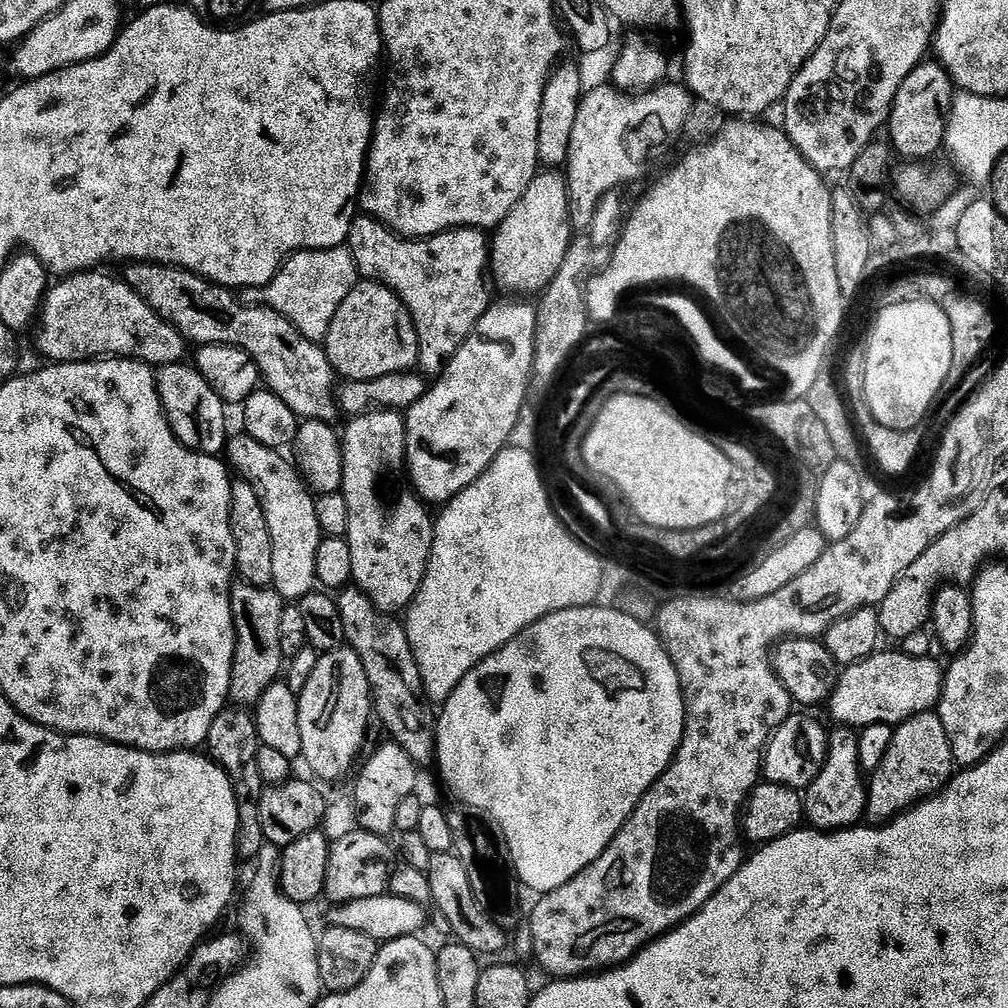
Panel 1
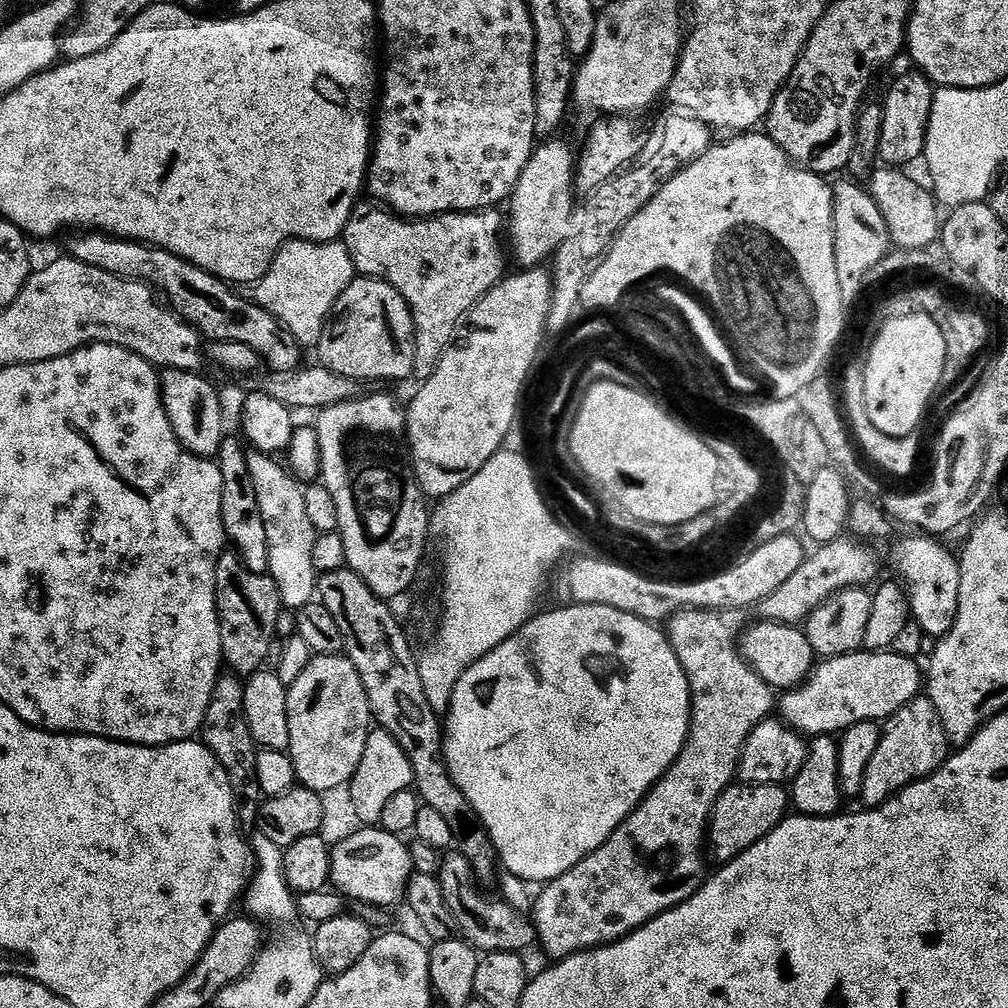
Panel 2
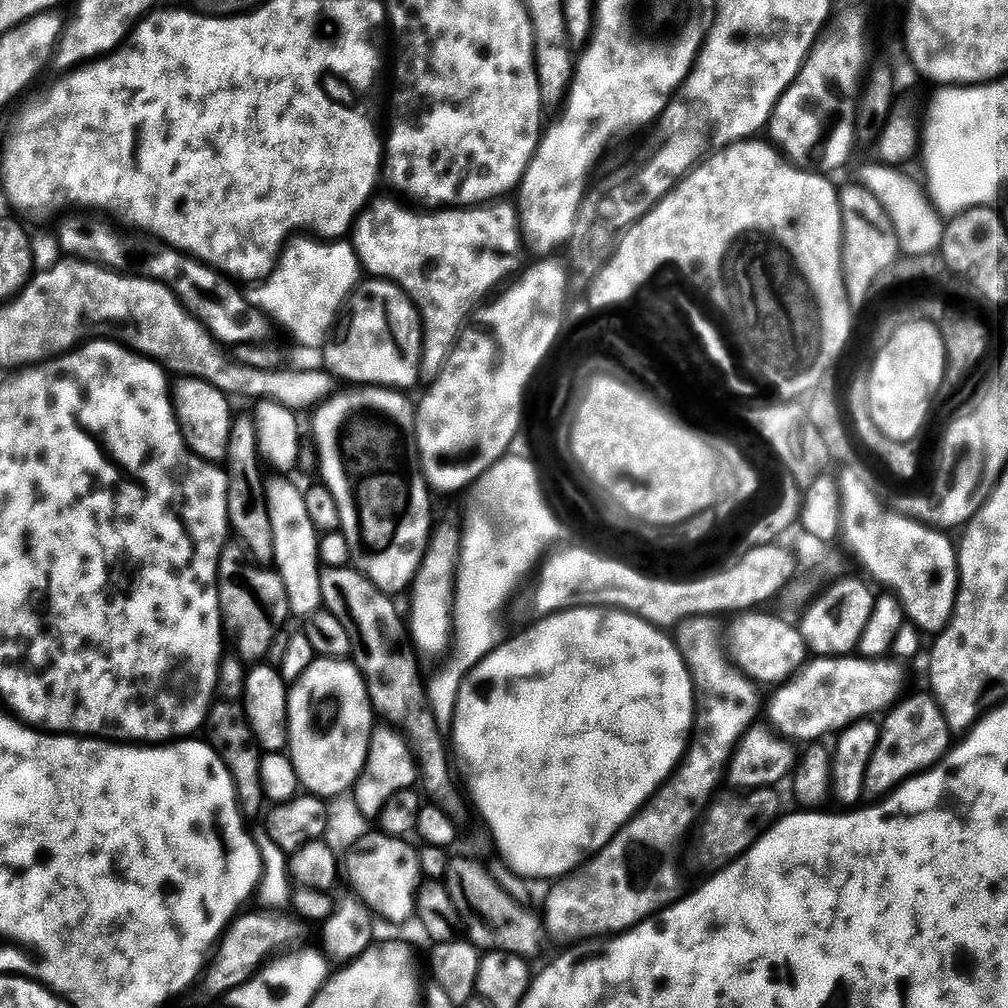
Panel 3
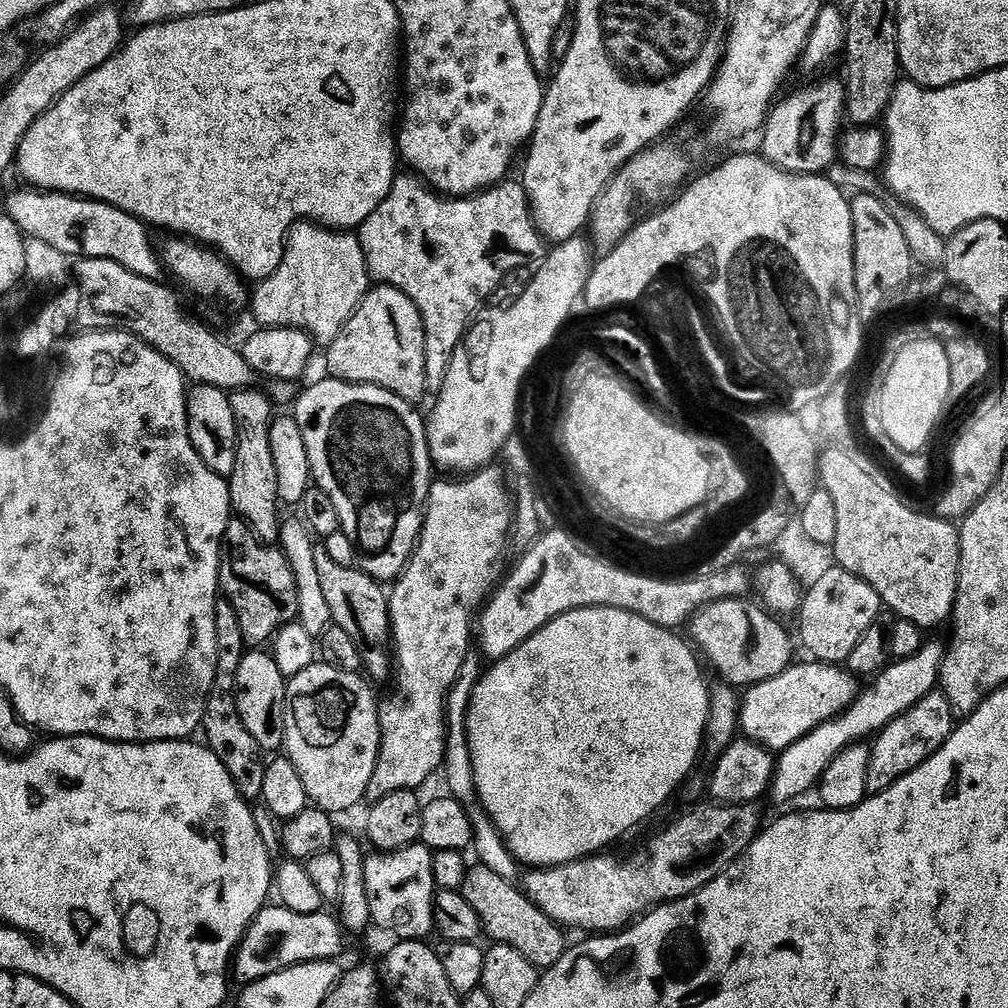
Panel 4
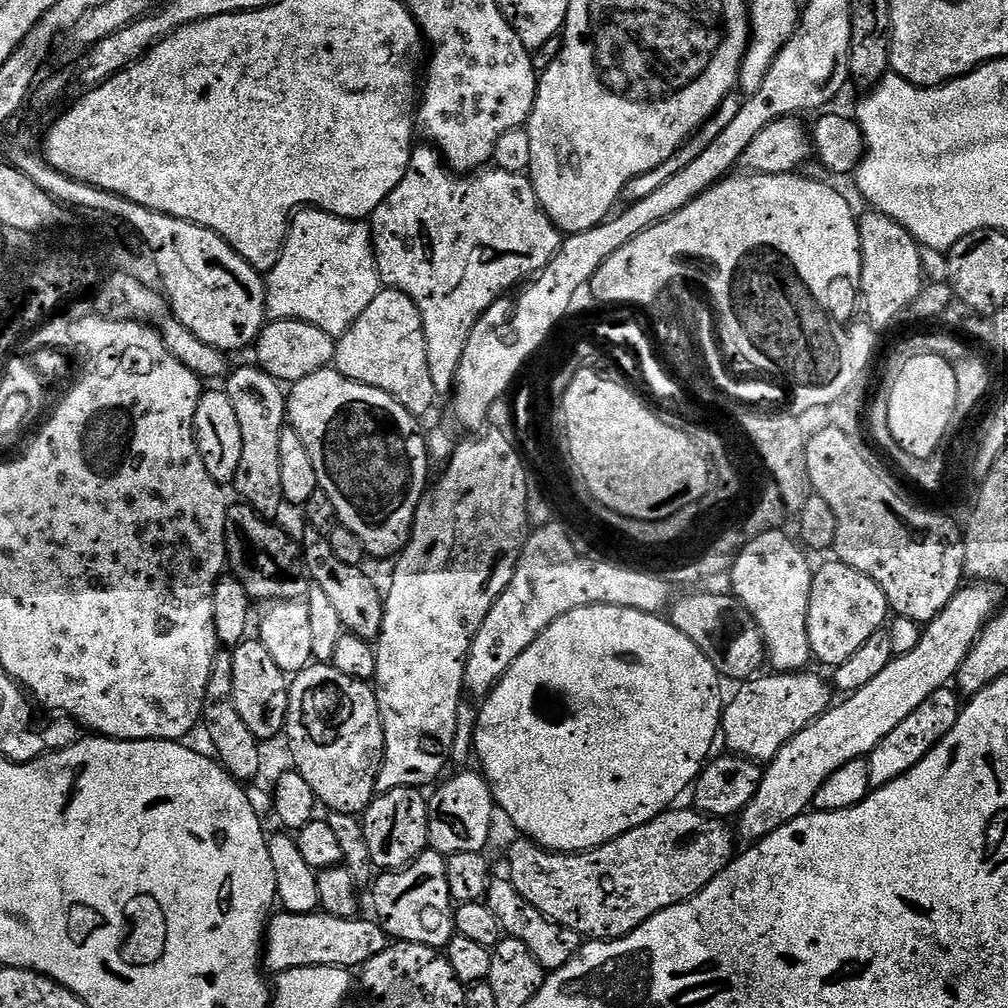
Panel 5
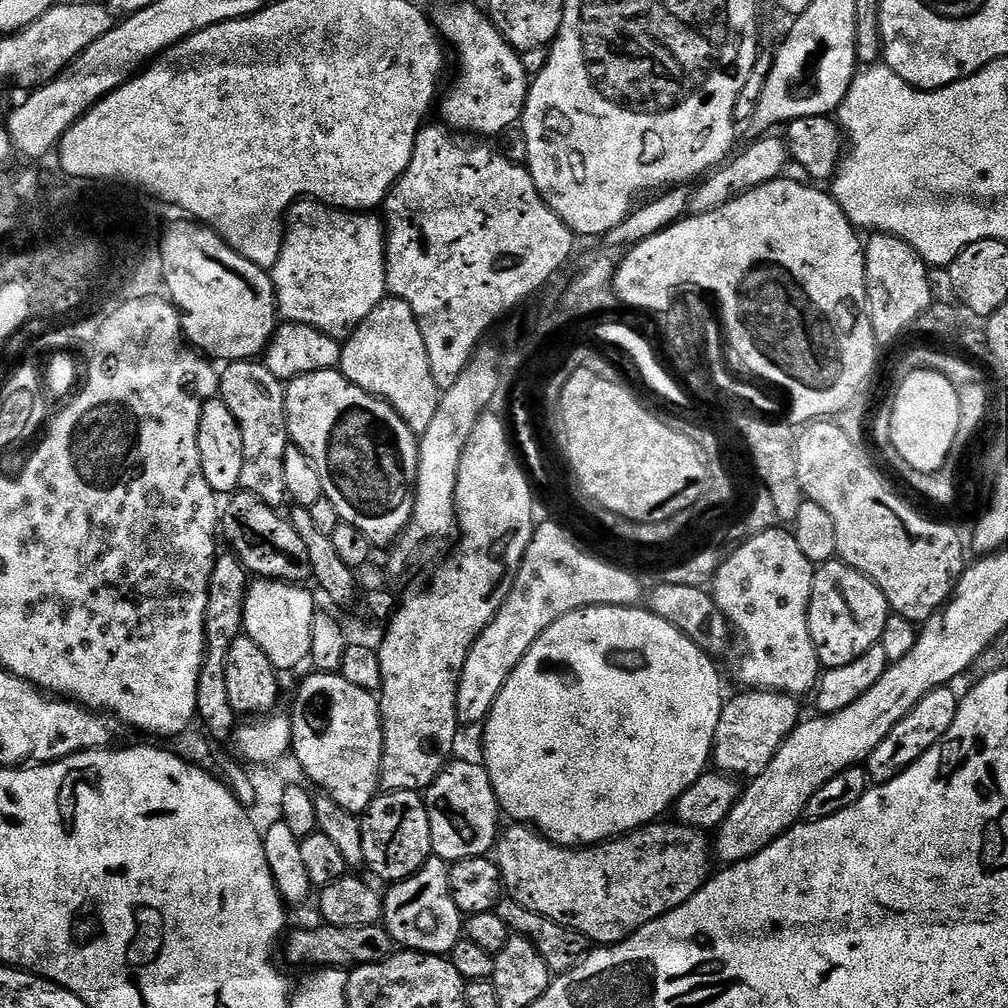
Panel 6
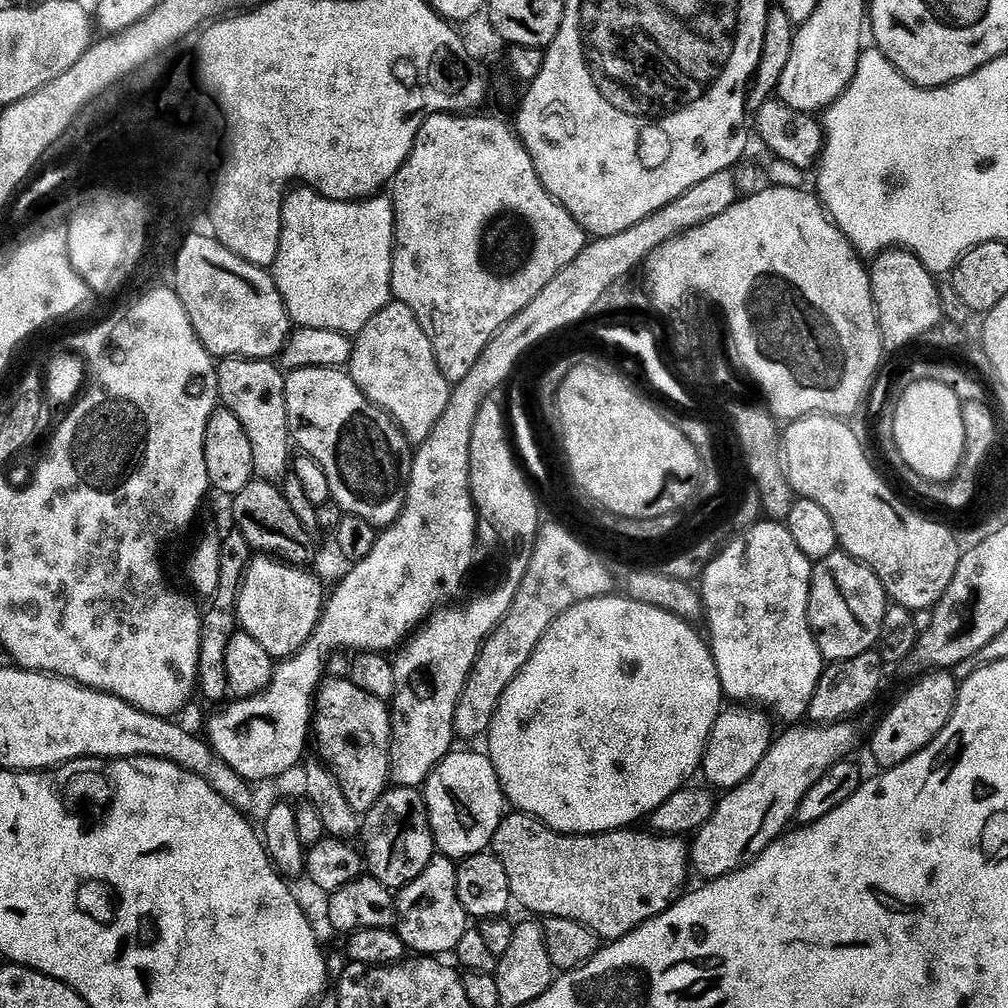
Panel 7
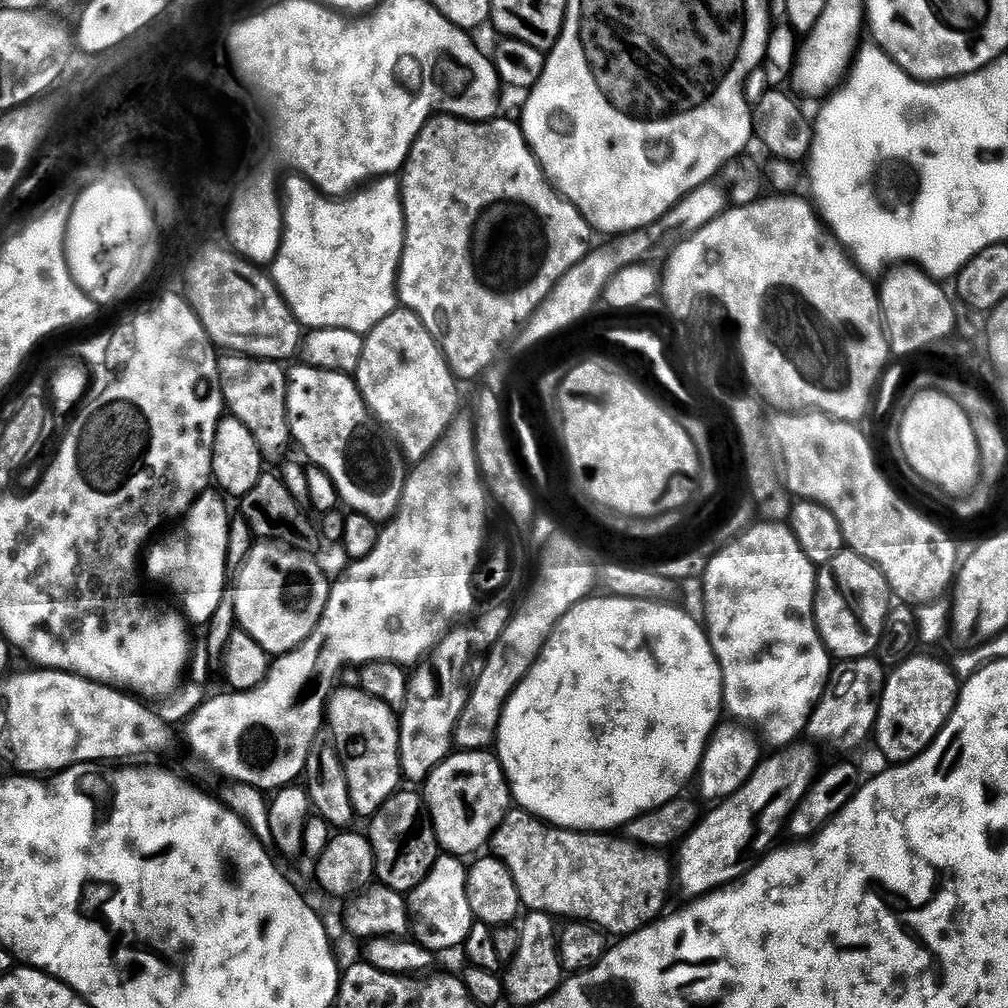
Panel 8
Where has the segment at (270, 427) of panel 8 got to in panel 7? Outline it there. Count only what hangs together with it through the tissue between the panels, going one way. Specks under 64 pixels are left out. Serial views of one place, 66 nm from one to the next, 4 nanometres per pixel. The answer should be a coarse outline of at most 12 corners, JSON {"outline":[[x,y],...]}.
{"outline":[[221,359],[220,404],[250,438],[255,479],[289,475],[285,373]]}

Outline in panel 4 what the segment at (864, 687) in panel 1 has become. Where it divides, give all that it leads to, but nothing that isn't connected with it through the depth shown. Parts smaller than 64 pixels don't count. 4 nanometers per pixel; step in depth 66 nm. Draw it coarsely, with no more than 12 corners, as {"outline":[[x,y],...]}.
{"outline":[[793,663],[743,693],[739,731],[779,754],[835,720],[857,677]]}

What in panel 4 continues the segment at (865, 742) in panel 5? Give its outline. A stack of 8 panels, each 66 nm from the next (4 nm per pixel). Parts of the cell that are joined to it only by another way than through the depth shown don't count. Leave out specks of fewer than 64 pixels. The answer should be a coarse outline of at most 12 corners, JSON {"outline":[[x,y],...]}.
{"outline":[[929,639],[889,663],[843,714],[779,753],[771,798],[819,785],[851,744],[937,691],[945,651]]}

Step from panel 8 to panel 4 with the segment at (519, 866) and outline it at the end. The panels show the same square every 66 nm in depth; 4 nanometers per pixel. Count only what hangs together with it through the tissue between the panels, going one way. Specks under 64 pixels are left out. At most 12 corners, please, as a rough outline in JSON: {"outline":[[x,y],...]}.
{"outline":[[712,802],[625,860],[532,868],[551,920],[619,933],[705,888],[760,835],[755,803]]}

